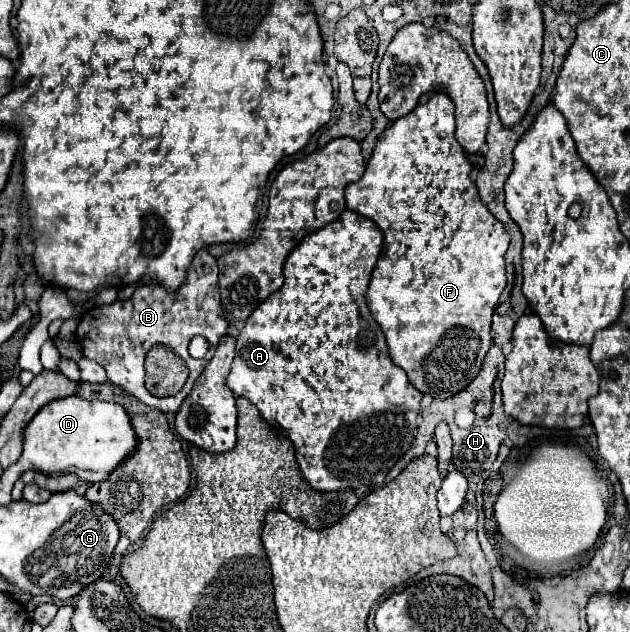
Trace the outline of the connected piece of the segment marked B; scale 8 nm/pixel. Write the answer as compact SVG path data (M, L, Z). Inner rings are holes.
M202 249L196 253L192 265L188 267L186 281L180 285L180 289L166 291L158 283L142 283L130 299L90 309L80 319L76 339L82 343L84 357L98 361L106 369L108 379L112 383L124 387L128 393L132 393L136 399L140 399L150 407L156 407L164 413L176 413L188 391L192 391L192 385L198 379L200 371L212 359L220 337L226 333L228 323L224 319L218 293L218 263L206 249ZM196 335L206 337L210 343L210 349L202 359L192 359L188 355L188 343ZM156 343L164 343L172 351L176 351L176 355L180 355L190 369L186 385L176 395L170 397L154 397L144 387L144 357L148 349Z

